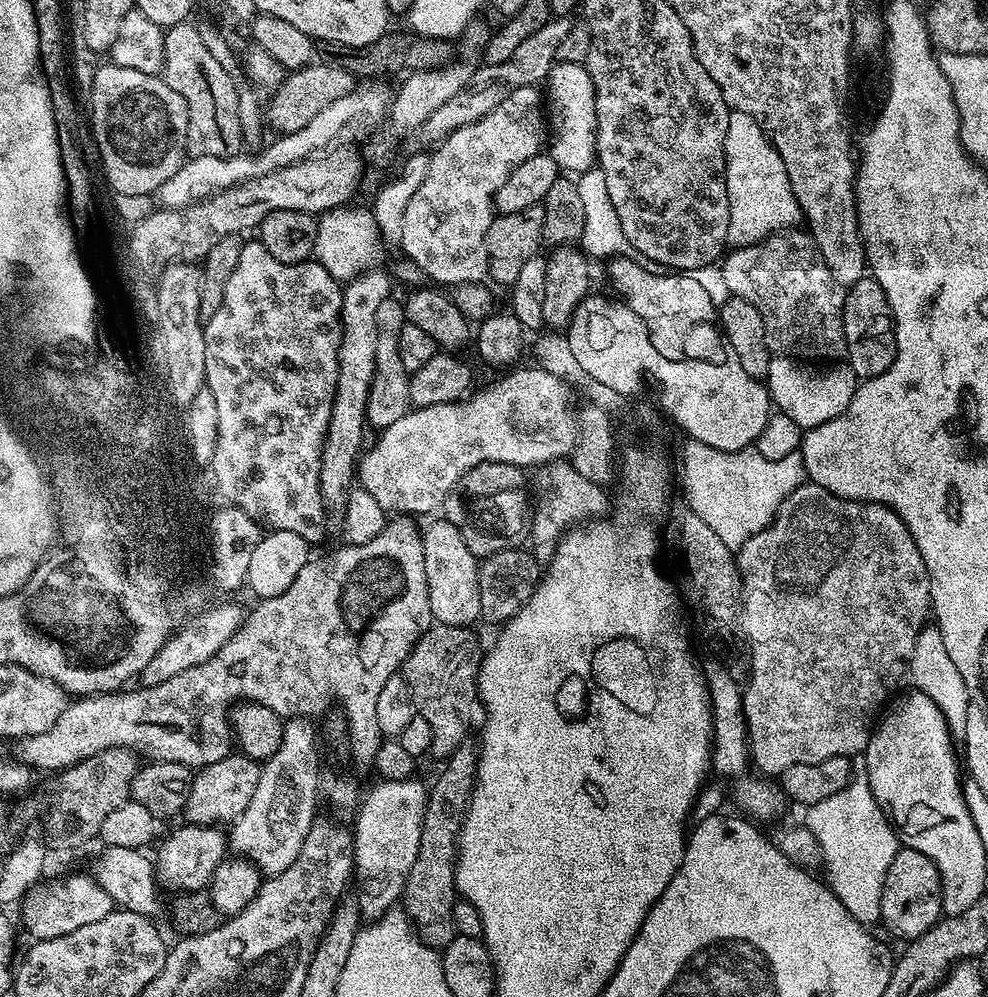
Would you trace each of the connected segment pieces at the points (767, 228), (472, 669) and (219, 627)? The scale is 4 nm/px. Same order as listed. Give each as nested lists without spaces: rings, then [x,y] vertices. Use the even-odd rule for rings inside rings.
[[[755,126],[726,130],[724,173],[730,198],[730,226],[727,243],[732,246],[767,241],[773,232],[783,232],[801,223],[800,207],[790,190],[786,166],[772,141]]]
[[[436,624],[429,627],[421,636],[419,642],[412,648],[412,653],[404,659],[402,675],[408,683],[408,695],[412,701],[415,715],[426,718],[430,726],[430,738],[432,739],[431,755],[447,758],[458,745],[465,743],[468,732],[468,719],[472,716],[472,707],[478,704],[478,689],[476,680],[480,676],[480,662],[482,659],[482,647],[476,641],[471,627],[459,628],[458,626],[446,626]]]
[[[236,602],[230,606],[205,608],[186,626],[173,632],[167,642],[160,647],[158,654],[154,654],[154,658],[150,658],[150,662],[146,662],[146,666],[142,666],[138,675],[139,683],[143,687],[153,688],[166,682],[166,678],[174,678],[174,674],[182,674],[182,670],[190,670],[190,666],[198,666],[210,658],[214,658],[214,654],[218,654],[218,650],[222,650],[222,646],[226,646],[228,639],[237,632],[245,619],[245,613],[243,611],[240,613],[239,603]]]

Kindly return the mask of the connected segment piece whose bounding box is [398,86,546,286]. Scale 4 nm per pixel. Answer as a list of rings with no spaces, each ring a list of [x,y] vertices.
[[[522,86],[508,98],[490,110],[485,117],[462,126],[440,141],[436,153],[431,153],[422,186],[414,190],[414,198],[406,206],[402,221],[402,238],[399,247],[404,247],[404,256],[416,264],[425,277],[440,286],[452,284],[478,284],[488,276],[486,234],[494,219],[494,197],[506,182],[508,175],[522,162],[541,155],[546,144],[546,112],[542,107],[542,92],[536,86]]]

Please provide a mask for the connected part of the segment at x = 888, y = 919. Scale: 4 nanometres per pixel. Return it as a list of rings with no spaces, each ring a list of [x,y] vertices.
[[[901,847],[894,854],[894,858],[886,870],[886,882],[882,886],[882,914],[880,918],[883,927],[888,927],[896,936],[904,936],[905,941],[917,940],[919,936],[926,934],[926,930],[930,930],[930,926],[934,926],[942,919],[943,911],[942,882],[934,862],[918,850]]]

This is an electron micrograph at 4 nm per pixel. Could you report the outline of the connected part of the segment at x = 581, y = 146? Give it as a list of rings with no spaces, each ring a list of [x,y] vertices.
[[[557,62],[552,65],[546,81],[546,112],[550,117],[550,154],[565,173],[579,174],[593,167],[596,158],[595,93],[590,74],[583,63]]]

